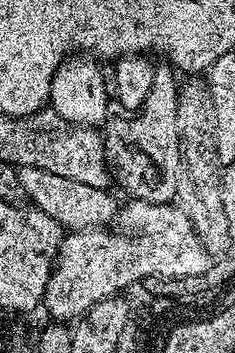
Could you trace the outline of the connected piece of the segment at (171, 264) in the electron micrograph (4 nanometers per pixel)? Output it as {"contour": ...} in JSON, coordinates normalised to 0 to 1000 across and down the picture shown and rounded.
{"contour":[[[557,564],[540,569],[540,578],[523,575],[519,584],[502,589],[502,606],[489,612],[481,640],[460,652],[460,666],[438,666],[434,652],[383,652],[383,654],[306,654],[298,660],[272,663],[268,691],[251,697],[251,731],[234,737],[234,756],[217,765],[217,782],[209,785],[209,807],[191,819],[183,833],[179,867],[200,870],[200,881],[217,890],[213,901],[234,909],[332,909],[353,901],[362,884],[379,875],[396,875],[396,864],[413,864],[430,853],[468,847],[477,841],[502,839],[523,830],[536,813],[557,813],[570,807],[604,805],[609,790],[634,785],[702,788],[702,790],[753,790],[791,788],[817,768],[860,765],[860,714],[847,711],[847,697],[830,694],[787,694],[779,711],[762,700],[762,711],[745,717],[745,609],[762,609],[762,598],[732,595],[719,586],[719,575],[617,575],[596,564]]]}

